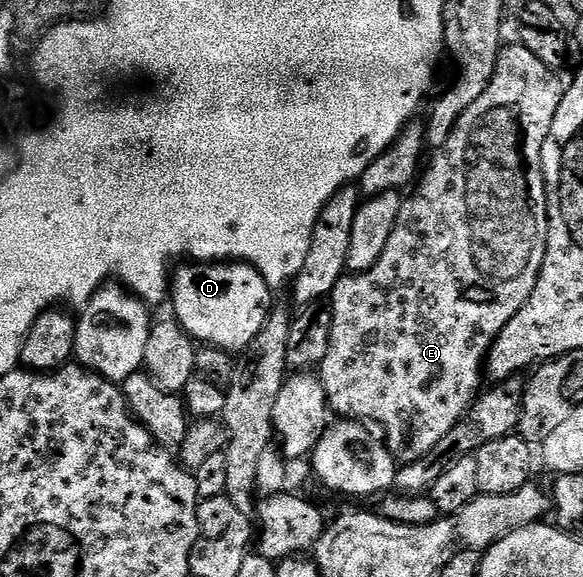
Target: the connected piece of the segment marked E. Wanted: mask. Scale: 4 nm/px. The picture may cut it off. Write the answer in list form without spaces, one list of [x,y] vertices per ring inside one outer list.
[[[520,42],[510,45],[509,48],[508,46],[509,44],[501,47],[496,59],[496,73],[490,86],[486,86],[478,102],[474,102],[474,106],[470,106],[470,110],[466,110],[462,118],[458,118],[450,138],[446,138],[443,146],[431,153],[432,161],[429,164],[427,161],[418,183],[411,189],[412,197],[409,195],[405,199],[398,214],[398,222],[394,226],[394,234],[390,234],[390,242],[386,242],[386,250],[382,250],[382,258],[378,258],[378,262],[374,262],[370,270],[341,276],[330,297],[330,350],[318,369],[320,381],[328,395],[328,407],[340,418],[361,422],[373,420],[374,423],[380,424],[386,447],[401,465],[413,464],[430,454],[430,450],[434,450],[434,446],[438,446],[438,442],[442,442],[442,438],[446,438],[446,434],[450,434],[450,430],[454,430],[454,426],[458,426],[460,419],[472,409],[478,399],[478,391],[476,392],[475,386],[472,385],[472,376],[478,375],[479,372],[481,375],[486,364],[488,347],[496,341],[496,335],[504,329],[506,322],[510,322],[510,318],[514,318],[514,314],[522,310],[526,298],[530,298],[546,258],[548,195],[544,189],[540,155],[550,126],[554,122],[554,114],[564,97],[566,84],[565,81],[560,81],[560,76],[554,69],[547,68],[536,57],[539,55],[533,49]]]

